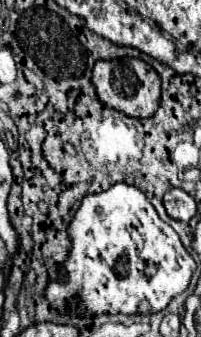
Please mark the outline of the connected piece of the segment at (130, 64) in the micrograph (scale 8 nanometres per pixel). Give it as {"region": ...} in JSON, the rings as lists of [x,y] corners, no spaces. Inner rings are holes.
{"region":[[[140,58],[96,60],[92,68],[92,84],[96,88],[98,100],[104,106],[120,110],[132,118],[150,118],[160,106],[160,76]]]}

